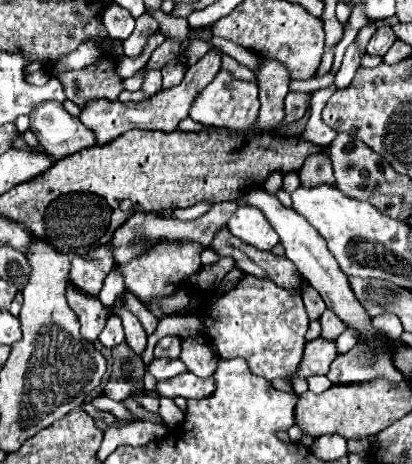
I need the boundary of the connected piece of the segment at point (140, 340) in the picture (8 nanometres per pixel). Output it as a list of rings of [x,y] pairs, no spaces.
[[[118,295],[118,297],[116,297],[114,313],[122,319],[124,333],[126,333],[126,343],[132,347],[132,351],[134,351],[136,355],[142,355],[142,351],[146,349],[146,339],[148,339],[148,335],[144,333],[144,329],[142,329],[140,321],[136,319],[136,315],[132,315],[132,313],[124,307],[122,295]]]

